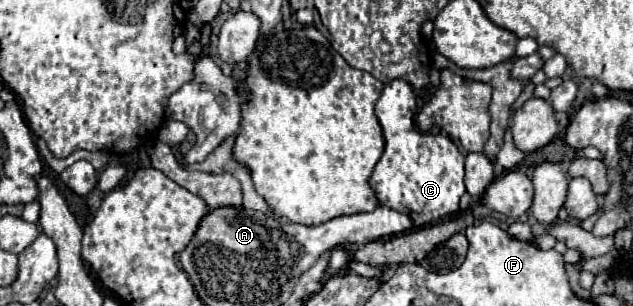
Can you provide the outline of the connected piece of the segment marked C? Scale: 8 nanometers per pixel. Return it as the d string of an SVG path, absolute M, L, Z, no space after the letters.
M393 80L385 86L381 98L375 104L375 114L383 126L383 136L385 136L385 152L381 160L375 166L375 172L371 176L371 186L379 198L379 204L389 206L393 210L405 212L411 216L415 226L425 226L439 222L447 214L453 214L459 210L459 198L465 194L465 184L463 184L463 160L465 156L459 152L459 148L451 142L447 136L431 136L427 132L419 132L415 126L415 114L417 114L417 102L415 94L409 82L403 80Z

